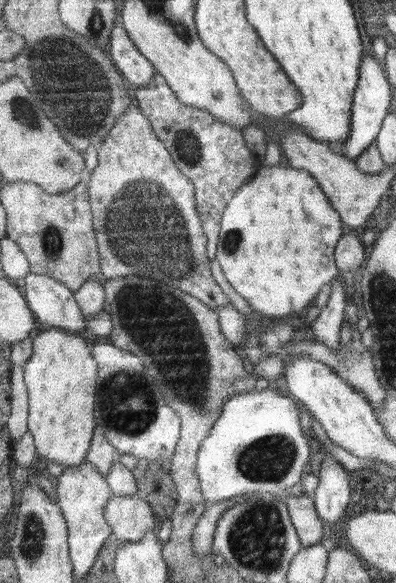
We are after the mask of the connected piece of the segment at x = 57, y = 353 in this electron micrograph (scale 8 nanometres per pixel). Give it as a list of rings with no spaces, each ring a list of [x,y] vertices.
[[[51,327],[35,338],[34,355],[26,366],[30,392],[30,432],[37,450],[49,461],[78,467],[87,462],[98,427],[99,361],[87,338]]]

